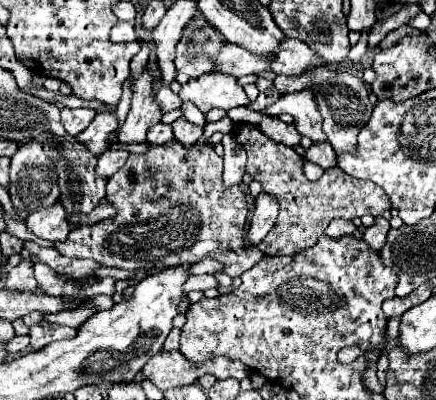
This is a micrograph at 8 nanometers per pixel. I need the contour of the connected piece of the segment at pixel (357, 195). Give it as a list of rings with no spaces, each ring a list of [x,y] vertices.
[[[241,124],[233,132],[237,142],[247,150],[247,172],[263,184],[265,192],[271,192],[277,196],[281,210],[275,226],[271,232],[259,242],[259,250],[267,256],[291,256],[297,254],[317,242],[317,238],[325,232],[331,220],[345,218],[353,220],[355,216],[371,214],[381,216],[383,212],[391,210],[389,198],[385,198],[385,192],[369,182],[369,180],[357,180],[349,174],[341,172],[339,168],[327,170],[317,182],[309,182],[303,174],[303,158],[283,144],[277,144],[275,140],[267,138],[257,126]]]

